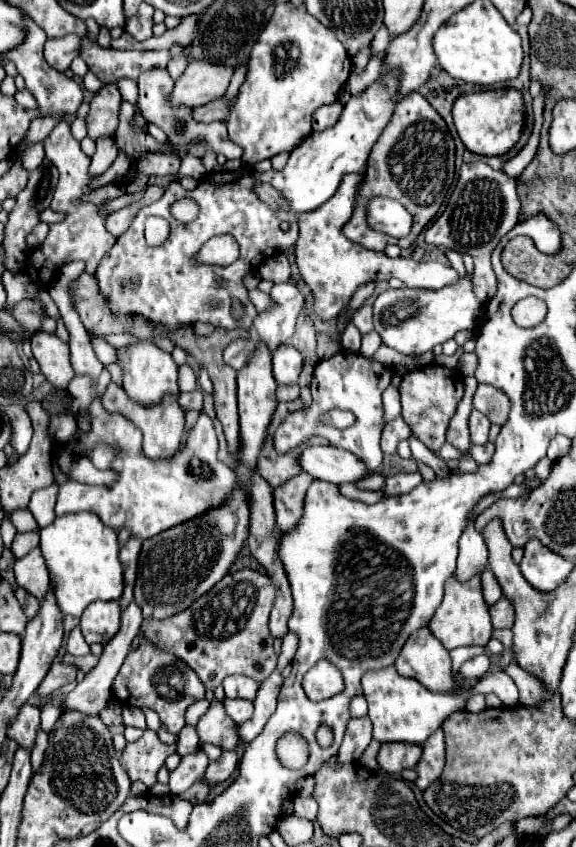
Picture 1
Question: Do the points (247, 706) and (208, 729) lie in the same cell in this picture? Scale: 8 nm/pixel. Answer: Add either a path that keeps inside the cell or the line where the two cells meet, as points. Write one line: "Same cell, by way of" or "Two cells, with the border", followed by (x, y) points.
Two cells, with the border (223, 699), (226, 712), (229, 714), (229, 717), (231, 717), (231, 719), (235, 721), (236, 724)

